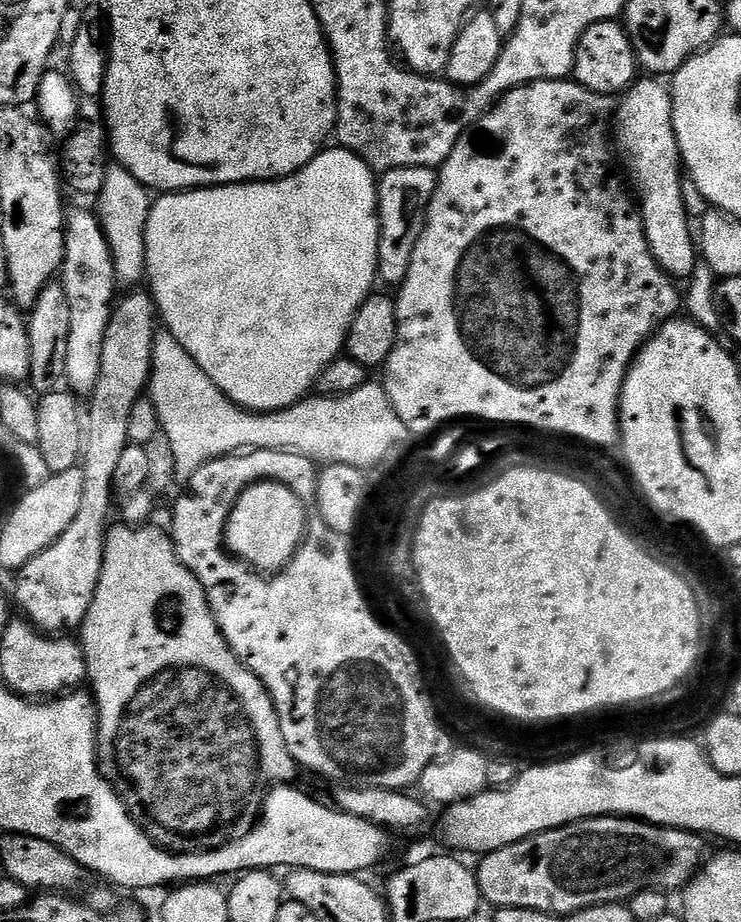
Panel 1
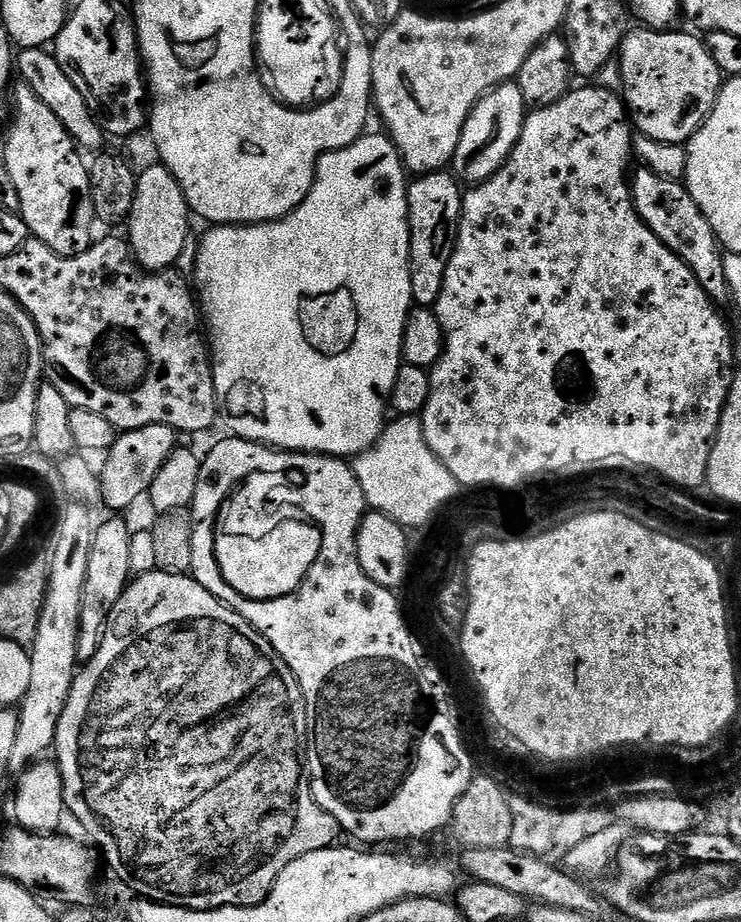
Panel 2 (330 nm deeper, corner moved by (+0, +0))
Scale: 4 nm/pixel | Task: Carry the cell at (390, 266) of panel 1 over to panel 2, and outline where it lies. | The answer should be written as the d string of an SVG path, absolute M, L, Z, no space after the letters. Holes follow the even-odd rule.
M451 171L426 172L409 183L410 286L412 299L419 307L432 308L442 294L446 266L450 266L450 258L456 248L456 231L460 228L463 205L462 185Z

